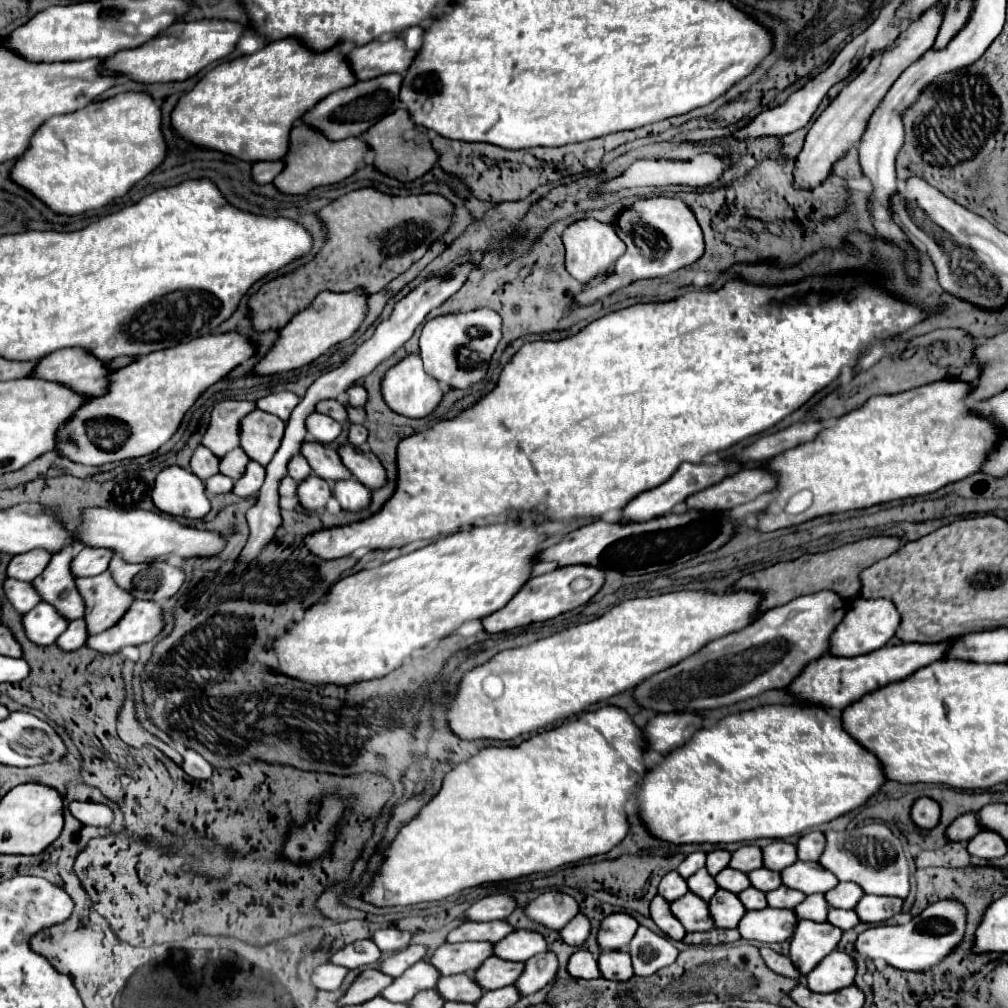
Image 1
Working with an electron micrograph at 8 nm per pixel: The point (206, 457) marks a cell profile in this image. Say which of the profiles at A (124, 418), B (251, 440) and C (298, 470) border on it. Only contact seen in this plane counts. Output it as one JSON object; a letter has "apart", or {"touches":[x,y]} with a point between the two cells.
{"A":"apart","B":"apart","C":"apart"}

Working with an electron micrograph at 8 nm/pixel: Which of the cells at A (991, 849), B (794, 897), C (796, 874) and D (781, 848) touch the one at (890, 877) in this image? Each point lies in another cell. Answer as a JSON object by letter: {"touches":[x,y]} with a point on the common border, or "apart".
{"A":"apart","B":"apart","C":{"touches":[827,870]},"D":"apart"}

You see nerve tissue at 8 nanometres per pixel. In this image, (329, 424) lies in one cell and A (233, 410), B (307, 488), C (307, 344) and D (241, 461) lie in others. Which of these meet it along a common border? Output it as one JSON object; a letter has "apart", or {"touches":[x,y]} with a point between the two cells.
{"A":"apart","B":"apart","C":"apart","D":"apart"}

